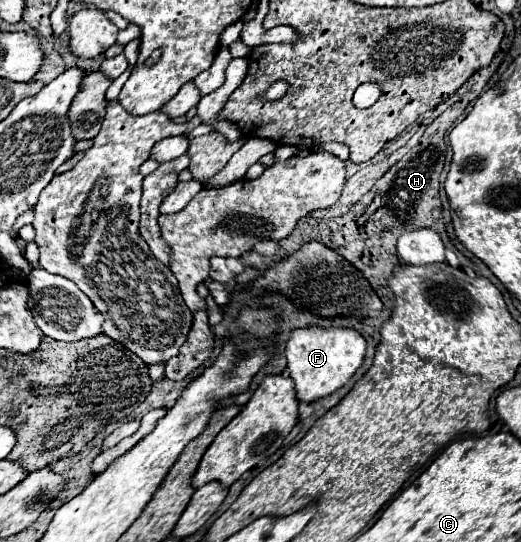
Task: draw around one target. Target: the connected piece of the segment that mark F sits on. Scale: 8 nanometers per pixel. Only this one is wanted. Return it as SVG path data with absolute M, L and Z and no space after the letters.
M300 328L290 334L286 360L290 378L296 384L300 402L314 402L342 388L362 366L366 358L366 340L350 328Z

